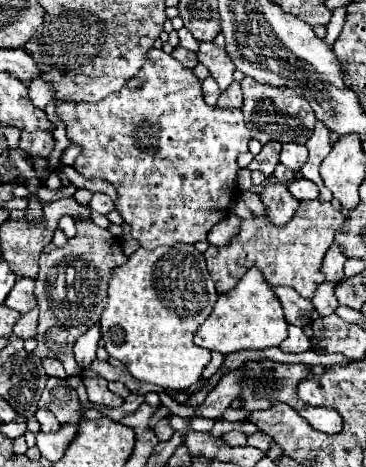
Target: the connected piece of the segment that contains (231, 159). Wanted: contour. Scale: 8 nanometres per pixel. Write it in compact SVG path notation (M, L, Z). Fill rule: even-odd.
M152 48L138 74L118 92L108 94L96 104L56 102L56 114L66 124L68 140L82 148L72 168L84 178L102 178L116 188L116 210L132 228L130 234L142 248L154 250L162 244L204 242L210 228L230 212L236 194L236 156L248 152L252 138L242 110L208 106L202 98L200 80L164 50Z

